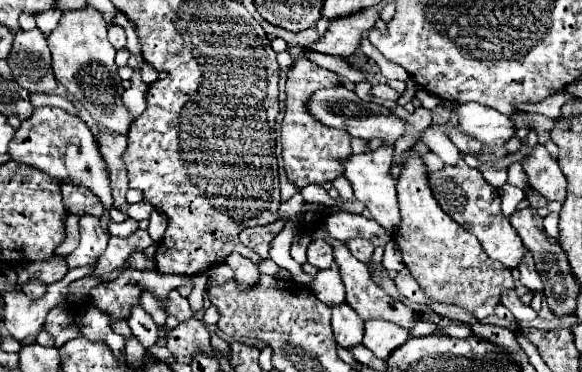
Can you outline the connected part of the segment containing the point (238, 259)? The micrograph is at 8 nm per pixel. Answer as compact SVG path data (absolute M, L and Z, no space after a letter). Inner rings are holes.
M231 253L225 261L233 271L235 271L235 279L241 281L243 285L251 285L259 279L259 271L257 271L257 265L251 263L249 259L245 259L243 255L239 253Z

